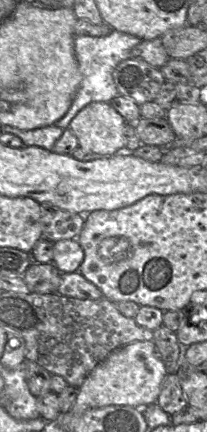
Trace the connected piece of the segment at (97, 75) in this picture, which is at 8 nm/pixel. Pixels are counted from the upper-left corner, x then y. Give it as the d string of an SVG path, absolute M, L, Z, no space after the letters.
M115 30L104 37L76 36L74 39L74 51L82 74L82 81L71 107L54 125L65 129L69 126L73 117L89 103L110 102L116 97L118 90L113 80L113 71L121 61L130 58L131 50L141 41L142 39L136 36Z

